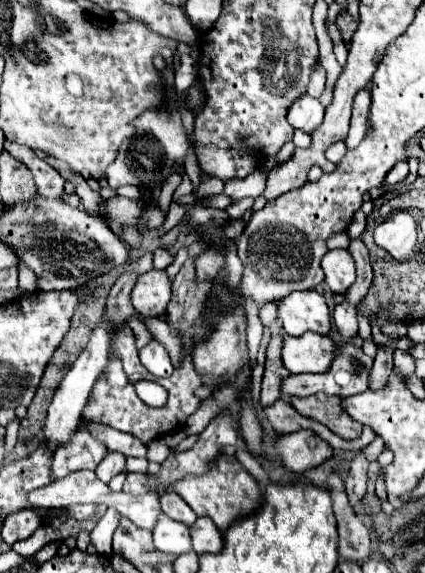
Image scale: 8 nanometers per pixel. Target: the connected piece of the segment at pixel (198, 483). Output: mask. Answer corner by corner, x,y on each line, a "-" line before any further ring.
218,455
204,475
184,477
182,481
174,481
168,489
178,493
198,517
210,517
220,531
228,529
234,519
252,513
262,501
262,489
256,479
236,459
226,455

